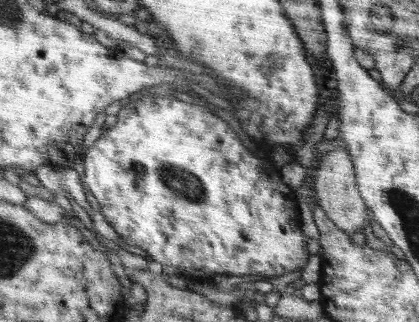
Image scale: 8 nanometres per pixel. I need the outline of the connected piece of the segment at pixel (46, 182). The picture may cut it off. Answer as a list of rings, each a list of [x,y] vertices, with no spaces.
[[[42,164],[41,167],[36,168],[35,175],[41,186],[54,193],[56,197],[63,194],[68,197],[68,192],[74,198],[74,201],[86,211],[92,209],[81,183],[82,179],[78,177],[76,170],[72,168],[56,169]]]

